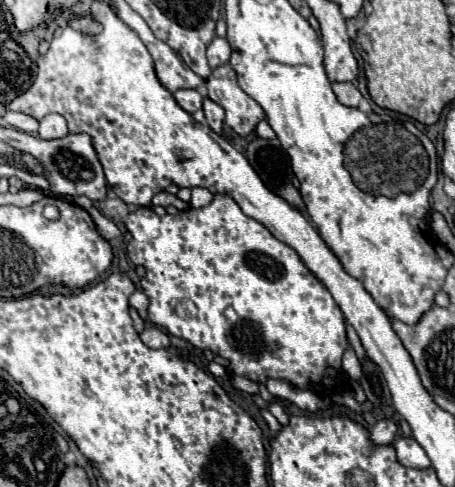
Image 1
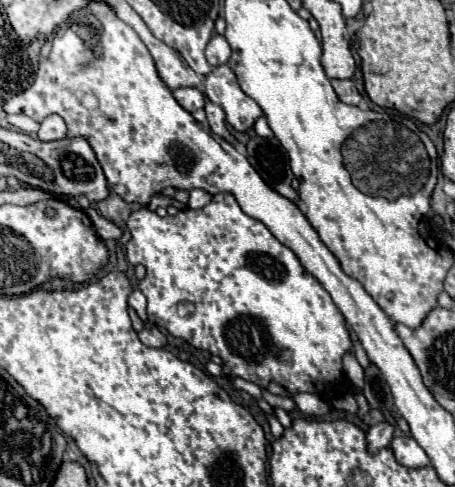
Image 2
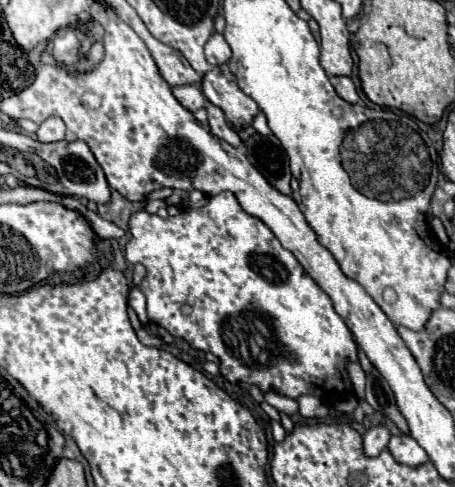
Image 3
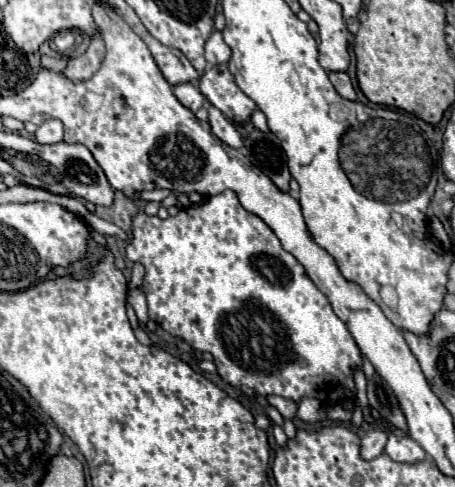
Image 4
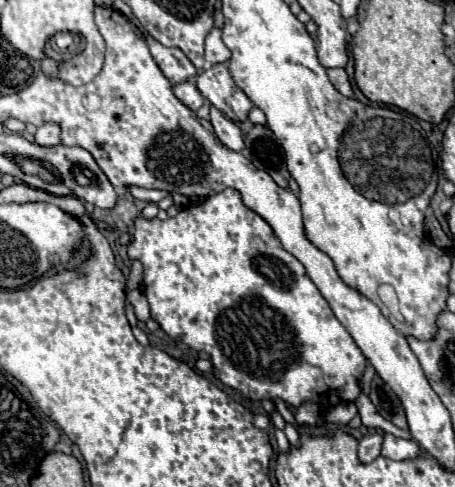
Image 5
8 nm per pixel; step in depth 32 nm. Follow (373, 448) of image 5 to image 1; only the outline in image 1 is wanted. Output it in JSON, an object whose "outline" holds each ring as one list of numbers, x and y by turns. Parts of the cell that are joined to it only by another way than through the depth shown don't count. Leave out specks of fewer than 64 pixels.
{"outline":[[380,420,376,426,370,428,370,440,374,446,386,446,392,444,394,436,396,436,396,424,390,420]]}

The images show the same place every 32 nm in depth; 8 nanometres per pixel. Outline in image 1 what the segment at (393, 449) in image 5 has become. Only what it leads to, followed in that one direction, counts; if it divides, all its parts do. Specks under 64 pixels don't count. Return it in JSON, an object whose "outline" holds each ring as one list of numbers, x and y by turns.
{"outline":[[404,436,396,438,392,446,396,450,400,464,408,468,428,468,430,466,430,458,426,456,422,446,414,438,404,438]]}

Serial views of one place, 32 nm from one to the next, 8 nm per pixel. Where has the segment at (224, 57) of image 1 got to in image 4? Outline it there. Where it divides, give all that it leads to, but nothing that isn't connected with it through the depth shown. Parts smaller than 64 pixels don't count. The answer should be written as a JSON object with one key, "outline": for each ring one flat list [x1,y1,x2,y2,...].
{"outline":[[214,30,210,34,210,38,206,40,206,62,210,66,216,66,216,64,222,64,228,60,230,60,230,48,224,44,222,34,218,30]]}

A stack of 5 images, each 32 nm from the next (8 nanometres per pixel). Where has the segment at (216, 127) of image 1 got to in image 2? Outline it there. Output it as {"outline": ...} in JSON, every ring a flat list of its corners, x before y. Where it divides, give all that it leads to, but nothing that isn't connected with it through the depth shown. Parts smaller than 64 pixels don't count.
{"outline":[[206,100,206,106,204,106,204,110,206,110,206,116,208,116,210,130,212,130,216,136,220,136,220,138,228,140,230,144,238,144,236,136,234,136,234,134,228,130,228,124,226,124,224,110,222,110,220,106,216,106,216,104,212,104,210,100]]}

